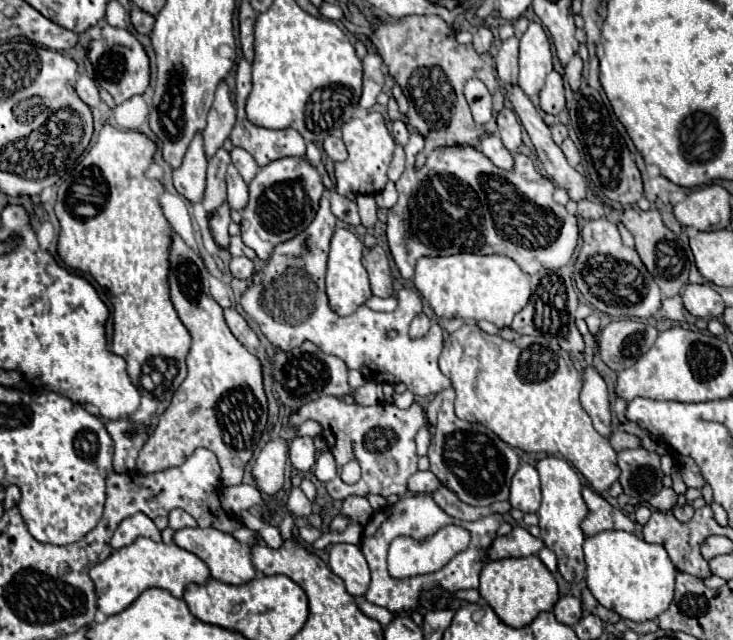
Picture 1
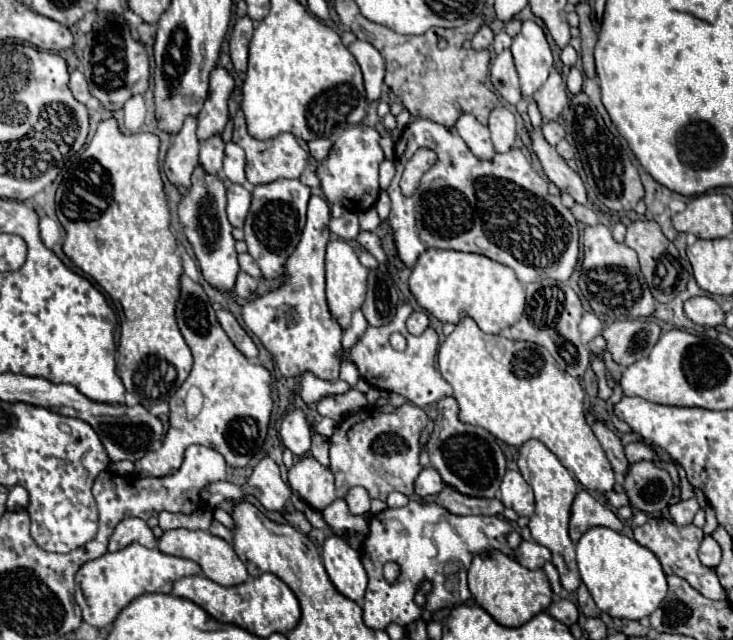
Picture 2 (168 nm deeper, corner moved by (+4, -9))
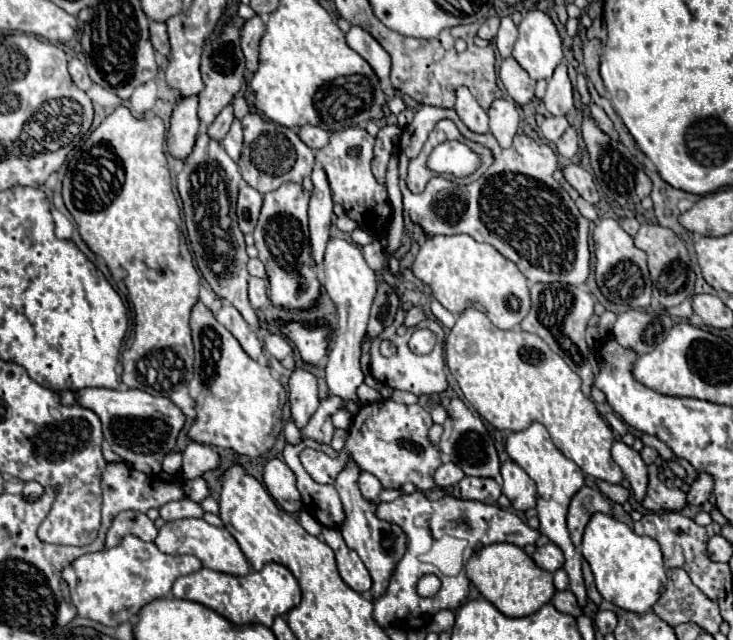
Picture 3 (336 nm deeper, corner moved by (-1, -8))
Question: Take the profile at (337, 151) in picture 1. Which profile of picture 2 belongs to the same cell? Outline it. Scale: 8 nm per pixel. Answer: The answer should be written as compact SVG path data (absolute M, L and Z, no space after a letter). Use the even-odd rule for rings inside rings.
M327 138L311 140L311 142L309 142L309 152L311 152L311 156L313 156L317 162L323 162L323 160L329 156L331 146L333 146L333 142L327 140Z

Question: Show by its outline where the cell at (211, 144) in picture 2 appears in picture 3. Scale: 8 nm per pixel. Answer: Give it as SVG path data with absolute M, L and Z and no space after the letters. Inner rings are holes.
M230 103L230 105L226 105L226 107L218 113L218 117L210 123L208 135L214 137L214 139L218 139L218 141L222 141L224 135L228 133L228 129L230 129L230 125L232 125L232 119L234 119L234 109L232 109L232 103Z

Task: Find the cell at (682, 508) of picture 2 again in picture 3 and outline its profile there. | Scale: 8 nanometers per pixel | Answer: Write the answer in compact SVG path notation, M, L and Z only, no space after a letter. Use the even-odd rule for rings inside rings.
M698 473L696 481L692 483L692 489L688 493L688 503L702 505L704 501L708 501L712 491L714 491L714 479L708 473Z

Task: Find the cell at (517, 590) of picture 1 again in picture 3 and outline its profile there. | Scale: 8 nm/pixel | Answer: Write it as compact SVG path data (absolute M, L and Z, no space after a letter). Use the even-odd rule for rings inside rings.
M494 543L478 549L466 565L466 575L478 591L508 617L526 617L548 603L556 593L552 573L540 569L524 549L510 543Z

